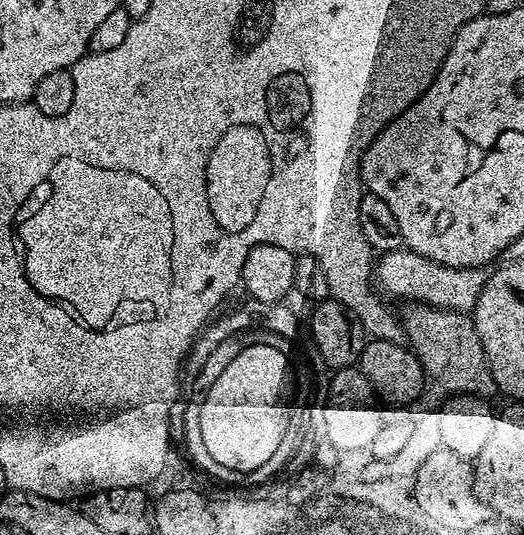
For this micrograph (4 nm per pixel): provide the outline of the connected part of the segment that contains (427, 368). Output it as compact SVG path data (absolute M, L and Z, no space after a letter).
M416 302L408 305L405 316L400 317L402 327L405 328L405 339L408 347L417 355L426 377L433 380L442 388L445 394L464 394L478 398L488 397L488 392L494 391L493 376L489 372L489 364L485 361L483 342L479 342L479 334L473 325L472 315L463 312L453 312L449 308L433 308L430 304L418 304Z

